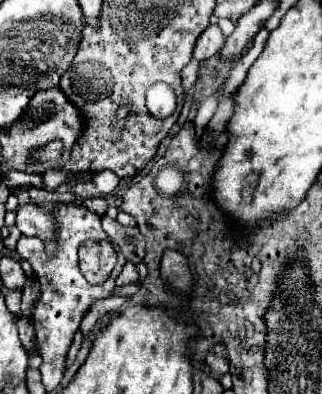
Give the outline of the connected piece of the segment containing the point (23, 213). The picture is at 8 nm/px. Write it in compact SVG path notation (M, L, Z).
M34 202L22 204L16 210L16 228L24 236L36 236L44 242L44 250L48 254L54 254L58 248L58 222L52 210L46 210Z

